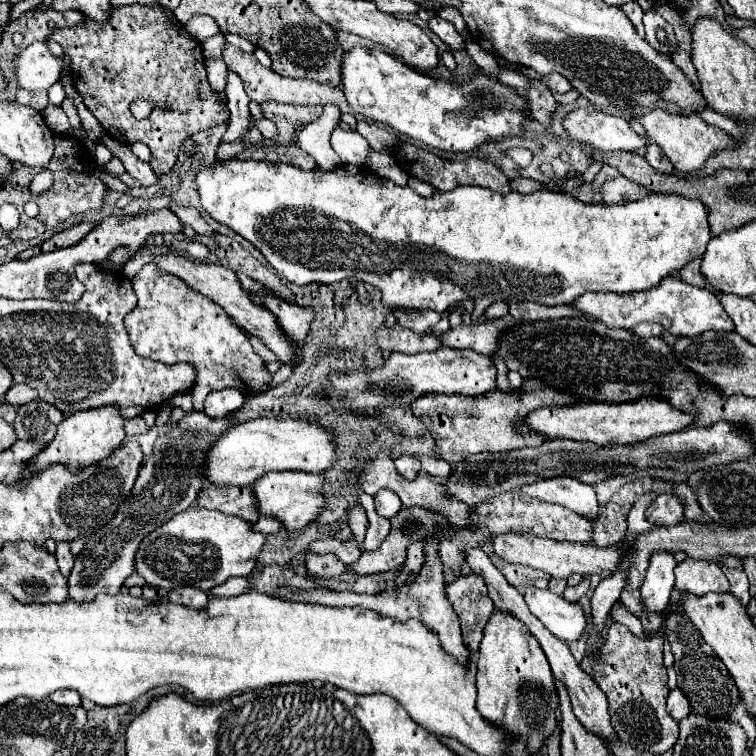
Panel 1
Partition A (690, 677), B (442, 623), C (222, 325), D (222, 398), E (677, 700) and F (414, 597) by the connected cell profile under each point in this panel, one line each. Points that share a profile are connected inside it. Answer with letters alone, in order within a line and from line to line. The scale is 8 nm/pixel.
A
B F
C
D
E

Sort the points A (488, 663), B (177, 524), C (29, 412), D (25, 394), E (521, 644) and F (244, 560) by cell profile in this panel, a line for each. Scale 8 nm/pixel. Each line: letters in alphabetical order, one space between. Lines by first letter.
A E
B F
C
D

